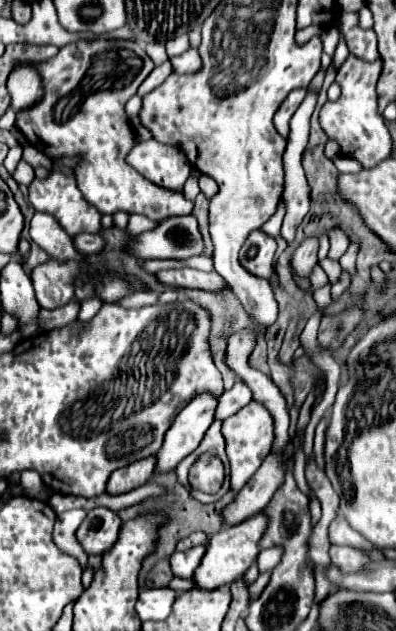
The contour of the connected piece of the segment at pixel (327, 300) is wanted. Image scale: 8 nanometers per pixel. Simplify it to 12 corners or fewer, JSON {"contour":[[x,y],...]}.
{"contour":[[332,284],[317,289],[313,294],[321,310],[332,301]]}

